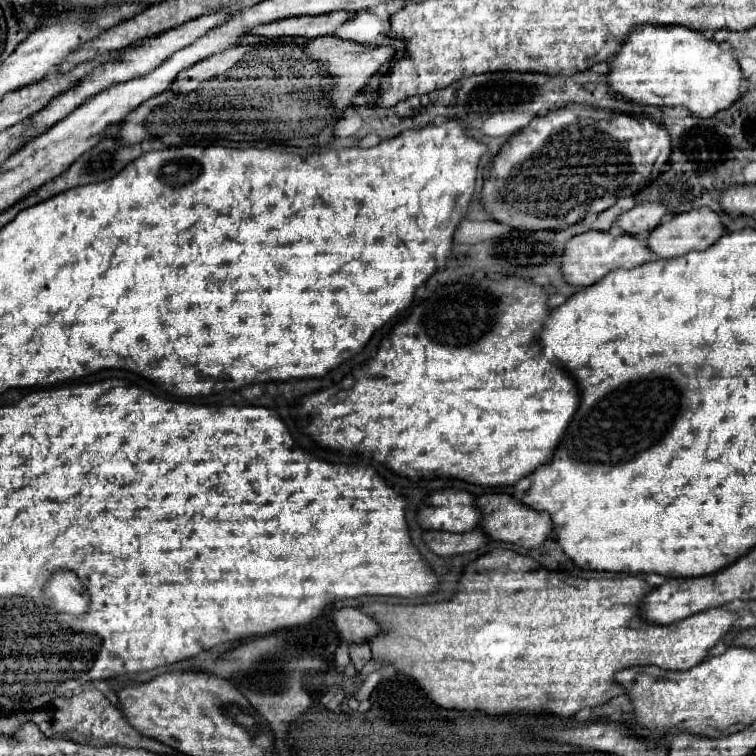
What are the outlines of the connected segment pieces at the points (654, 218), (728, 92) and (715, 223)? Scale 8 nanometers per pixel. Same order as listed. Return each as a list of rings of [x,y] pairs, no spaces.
[[[644,202],[644,204],[636,204],[632,210],[620,214],[614,220],[614,226],[620,228],[622,232],[640,236],[640,234],[648,234],[650,230],[654,230],[666,214],[668,214],[668,210],[664,204]]]
[[[644,24],[642,28],[634,28],[630,36],[624,40],[622,50],[618,50],[610,60],[610,70],[606,82],[610,90],[622,94],[624,100],[642,104],[642,106],[682,106],[694,118],[712,118],[716,112],[730,108],[740,96],[744,86],[744,74],[732,54],[732,50],[722,50],[714,40],[706,40],[702,32],[684,28],[684,26],[656,26]]]
[[[698,208],[698,210],[666,216],[666,220],[662,220],[662,224],[654,232],[648,234],[646,244],[650,244],[650,252],[654,252],[654,256],[658,256],[658,258],[676,258],[676,256],[684,256],[684,254],[688,254],[692,250],[706,250],[724,232],[726,230],[720,224],[718,214],[714,214],[708,208]]]

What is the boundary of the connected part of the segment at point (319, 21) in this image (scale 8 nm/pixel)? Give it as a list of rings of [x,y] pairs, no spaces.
[[[330,12],[320,16],[294,16],[276,20],[274,24],[260,24],[250,30],[258,38],[280,38],[280,36],[302,36],[302,38],[320,38],[332,34],[340,24],[348,20],[350,12]]]

